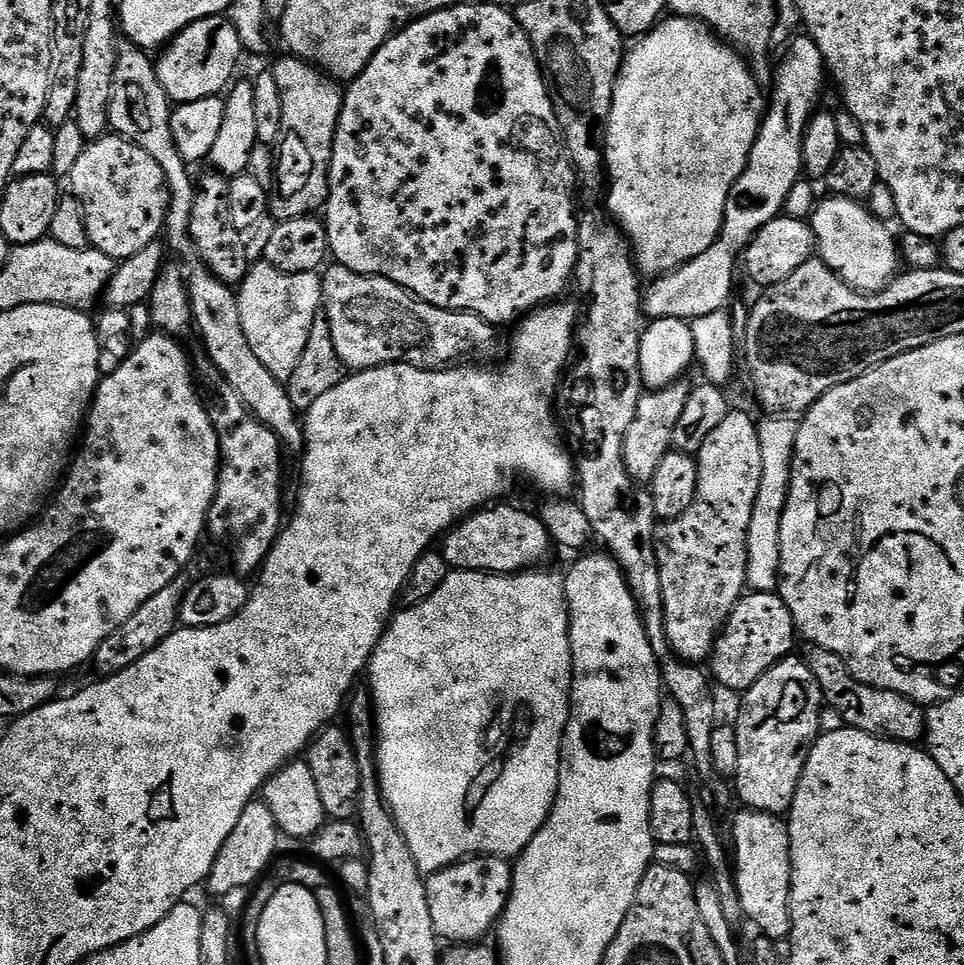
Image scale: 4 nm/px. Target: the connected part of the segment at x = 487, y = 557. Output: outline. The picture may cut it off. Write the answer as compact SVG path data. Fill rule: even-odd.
M504 503L485 506L479 512L473 512L443 537L442 551L449 569L461 572L515 574L543 565L540 563L547 558L548 551L553 551L554 548L546 526L537 515L532 513L531 516L520 508L511 508Z

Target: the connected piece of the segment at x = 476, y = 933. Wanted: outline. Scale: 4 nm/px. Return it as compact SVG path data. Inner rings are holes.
M474 856L431 873L426 880L426 902L430 902L430 918L434 918L437 937L444 942L463 942L465 945L483 941L484 935L491 928L493 931L500 917L504 915L508 895L512 892L512 869L513 865L507 859L498 856Z

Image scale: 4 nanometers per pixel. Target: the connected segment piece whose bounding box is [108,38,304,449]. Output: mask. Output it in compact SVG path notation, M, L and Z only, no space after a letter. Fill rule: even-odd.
M124 38L119 41L110 90L108 127L113 133L146 150L146 154L150 154L150 158L154 158L154 162L162 166L162 174L168 183L168 213L164 219L162 240L171 255L173 252L174 255L188 260L182 264L182 271L184 283L188 286L192 321L194 328L200 331L200 336L204 339L204 348L208 351L213 366L224 375L221 376L223 383L236 391L238 398L257 420L274 430L281 445L289 449L299 449L304 442L301 417L290 402L287 387L278 378L274 378L274 374L270 374L270 370L266 370L266 366L258 362L254 350L250 350L250 341L242 331L242 314L238 314L237 293L216 277L204 265L203 260L197 258L190 234L190 214L194 210L198 188L194 183L194 176L192 180L188 173L189 161L184 160L182 154L178 154L178 146L174 146L174 134L170 134L173 105L158 78L153 57L148 56L151 55L131 40Z

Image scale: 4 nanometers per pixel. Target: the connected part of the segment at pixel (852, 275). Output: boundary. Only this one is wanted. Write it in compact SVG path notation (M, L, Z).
M842 196L827 199L817 203L810 221L819 259L857 292L881 292L896 279L902 264L897 237L892 237L887 226L878 217L871 216L861 201L845 200Z

